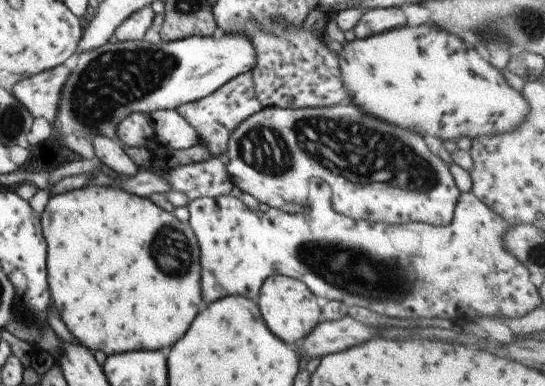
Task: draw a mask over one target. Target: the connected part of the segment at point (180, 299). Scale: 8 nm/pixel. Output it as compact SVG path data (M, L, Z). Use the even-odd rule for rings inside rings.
M88 185L82 188L64 191L52 195L42 213L41 227L47 243L47 276L50 295L55 310L65 323L68 331L77 341L84 343L90 351L104 351L106 355L124 353L126 351L156 351L164 347L174 346L176 341L186 333L196 313L201 311L202 285L200 285L200 247L195 233L189 222L182 222L170 213L156 205L148 196L140 196L128 192L120 187L102 187L102 185Z

